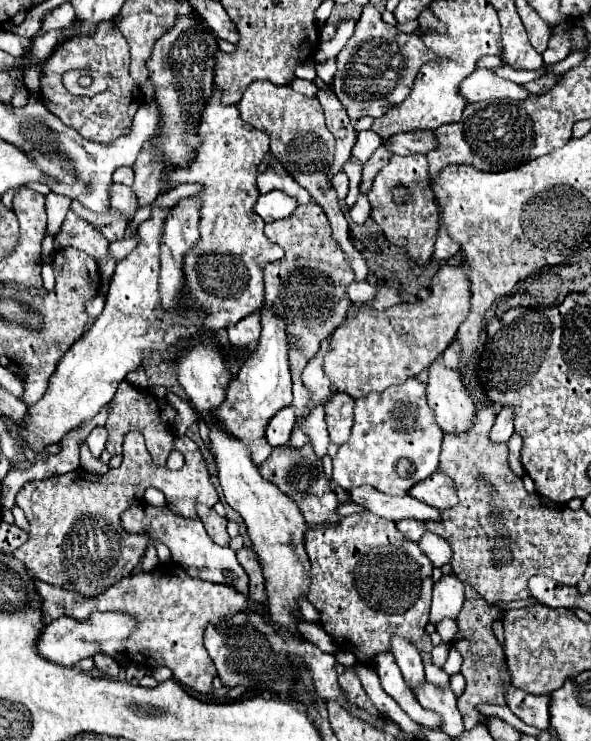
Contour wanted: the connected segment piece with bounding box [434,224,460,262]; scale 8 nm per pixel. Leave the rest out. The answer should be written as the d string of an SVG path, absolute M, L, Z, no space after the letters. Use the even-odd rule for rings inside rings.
M442 224L442 228L438 230L438 238L436 238L436 250L434 250L434 260L448 260L448 258L452 258L456 252L460 250L460 246L448 236L448 232L446 232L446 228L444 228L444 224Z

